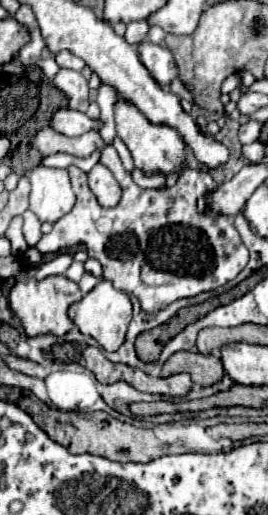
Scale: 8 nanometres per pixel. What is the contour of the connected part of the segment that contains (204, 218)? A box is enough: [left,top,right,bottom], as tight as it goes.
[36,146,248,312]

